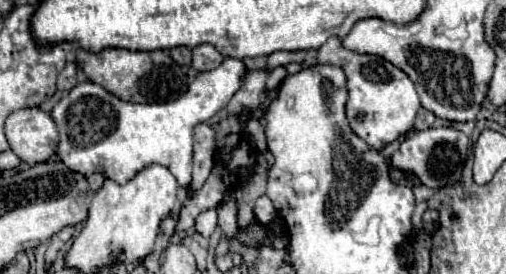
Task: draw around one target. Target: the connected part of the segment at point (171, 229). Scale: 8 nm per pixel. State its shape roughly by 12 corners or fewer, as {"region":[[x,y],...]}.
{"region":[[169,214],[161,220],[159,232],[173,236],[177,232],[177,216]]}

